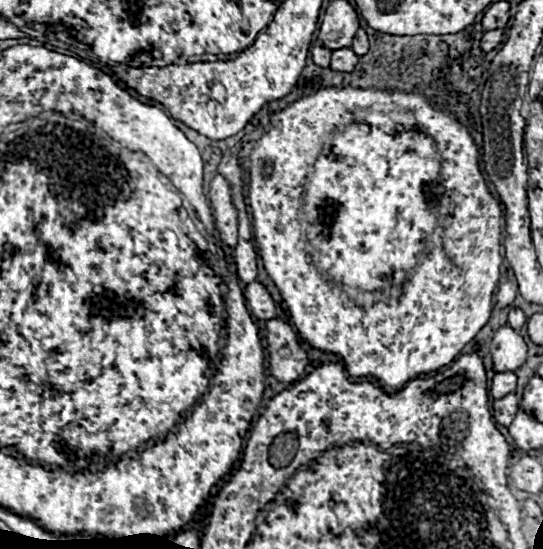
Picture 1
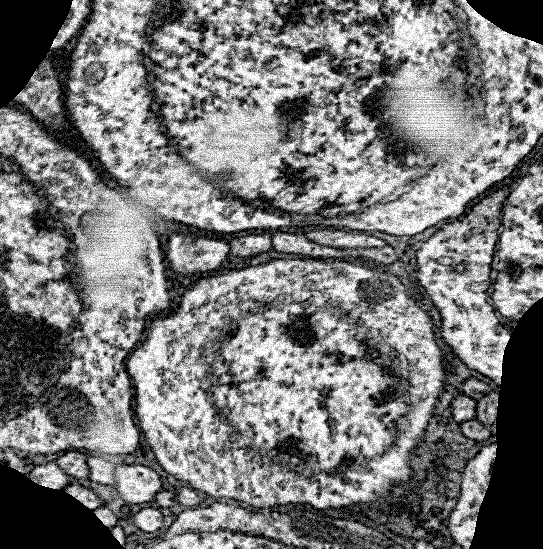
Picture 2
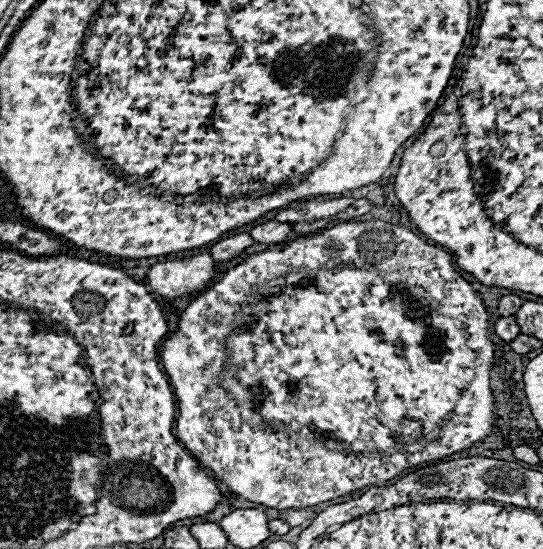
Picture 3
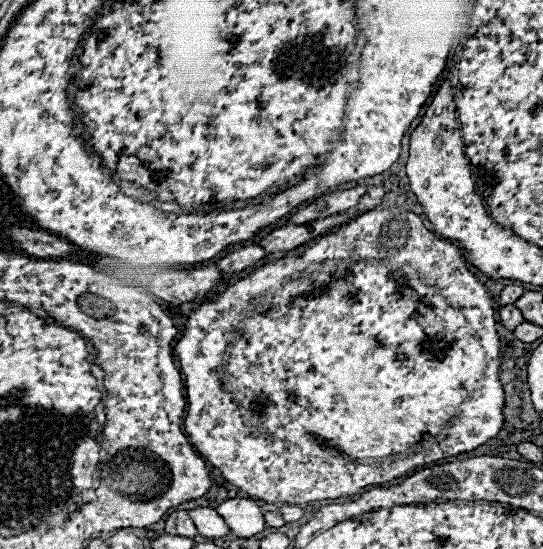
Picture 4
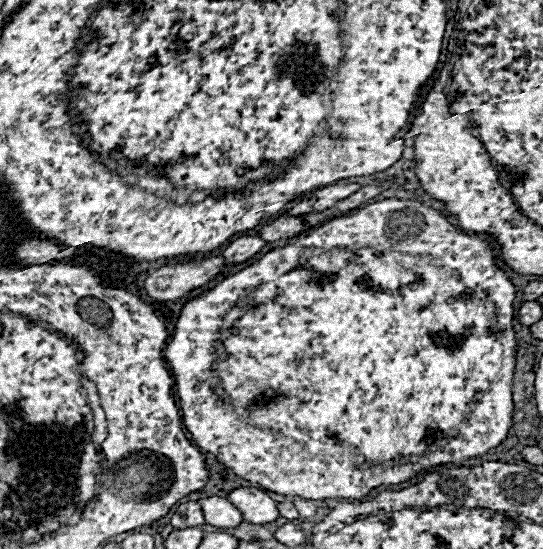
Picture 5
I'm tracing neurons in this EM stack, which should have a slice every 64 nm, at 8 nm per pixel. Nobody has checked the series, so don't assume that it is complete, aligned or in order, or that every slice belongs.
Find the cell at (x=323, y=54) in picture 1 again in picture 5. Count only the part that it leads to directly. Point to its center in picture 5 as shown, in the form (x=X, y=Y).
(x=534, y=290)

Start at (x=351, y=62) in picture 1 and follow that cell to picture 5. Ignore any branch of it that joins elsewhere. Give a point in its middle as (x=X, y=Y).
(x=531, y=312)

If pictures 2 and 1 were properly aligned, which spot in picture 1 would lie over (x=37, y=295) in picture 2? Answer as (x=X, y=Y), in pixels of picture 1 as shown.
(x=360, y=492)

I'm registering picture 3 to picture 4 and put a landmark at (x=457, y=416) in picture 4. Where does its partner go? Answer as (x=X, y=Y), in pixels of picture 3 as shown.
(x=456, y=419)

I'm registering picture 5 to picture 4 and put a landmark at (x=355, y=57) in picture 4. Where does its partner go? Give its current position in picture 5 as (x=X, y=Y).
(x=346, y=67)

